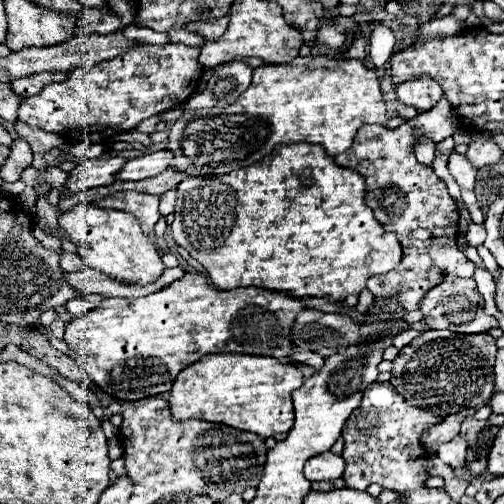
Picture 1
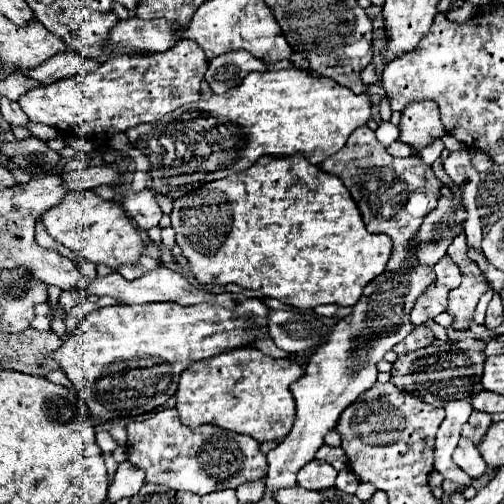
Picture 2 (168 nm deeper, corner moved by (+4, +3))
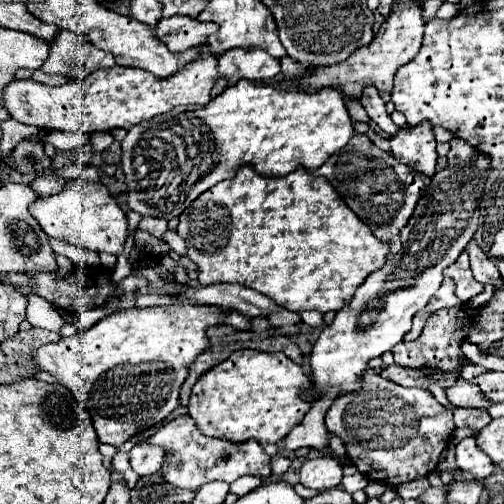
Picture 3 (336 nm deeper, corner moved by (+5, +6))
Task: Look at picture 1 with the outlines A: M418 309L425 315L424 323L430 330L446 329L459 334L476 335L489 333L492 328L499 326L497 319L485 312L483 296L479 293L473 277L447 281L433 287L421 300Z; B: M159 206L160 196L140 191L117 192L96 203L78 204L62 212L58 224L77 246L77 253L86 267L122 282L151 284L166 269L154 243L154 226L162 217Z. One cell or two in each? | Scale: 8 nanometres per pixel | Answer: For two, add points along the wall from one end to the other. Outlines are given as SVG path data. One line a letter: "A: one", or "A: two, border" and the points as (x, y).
A: one
B: two, border (95, 204), (130, 213), (138, 221), (142, 231), (153, 240)

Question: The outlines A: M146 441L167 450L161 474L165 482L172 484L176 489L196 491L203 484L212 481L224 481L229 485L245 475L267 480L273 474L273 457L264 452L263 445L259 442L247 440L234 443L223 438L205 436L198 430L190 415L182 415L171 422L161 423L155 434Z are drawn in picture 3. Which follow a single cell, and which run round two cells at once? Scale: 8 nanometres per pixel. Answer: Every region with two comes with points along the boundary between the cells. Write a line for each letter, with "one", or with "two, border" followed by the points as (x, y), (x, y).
A: one

